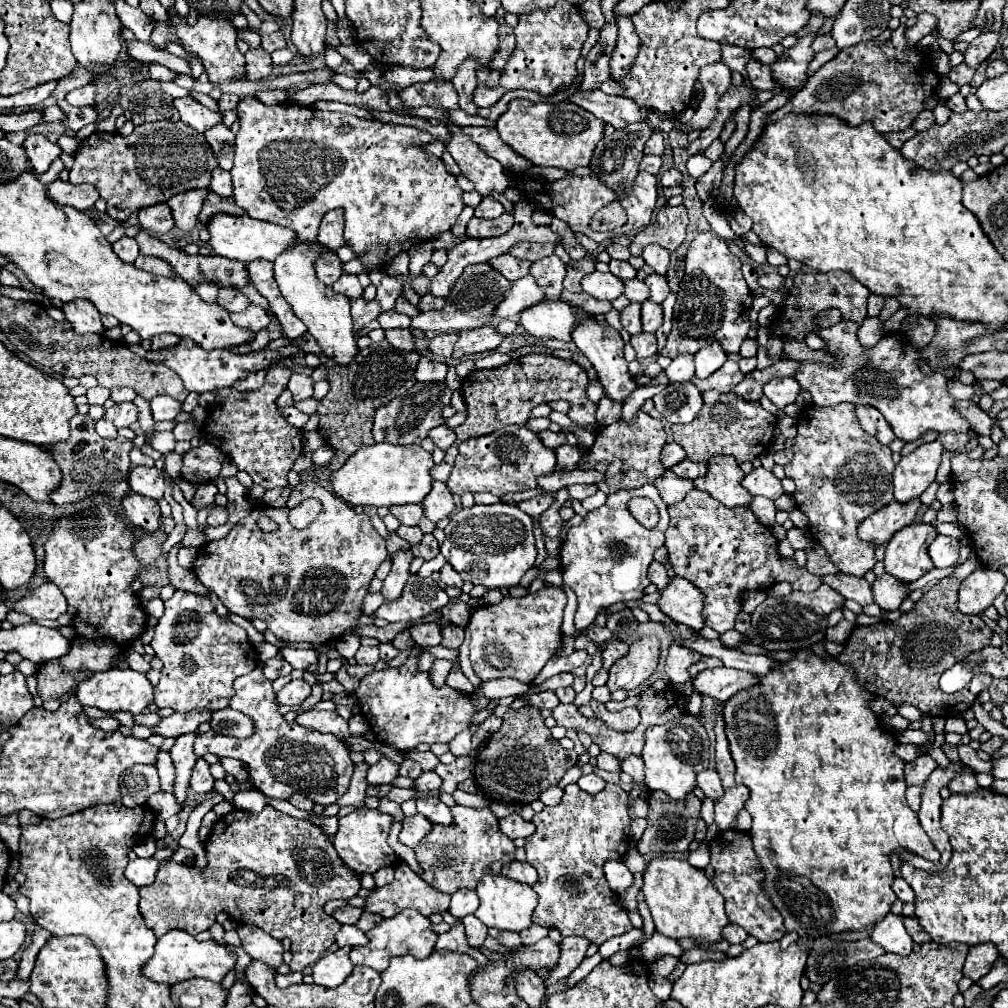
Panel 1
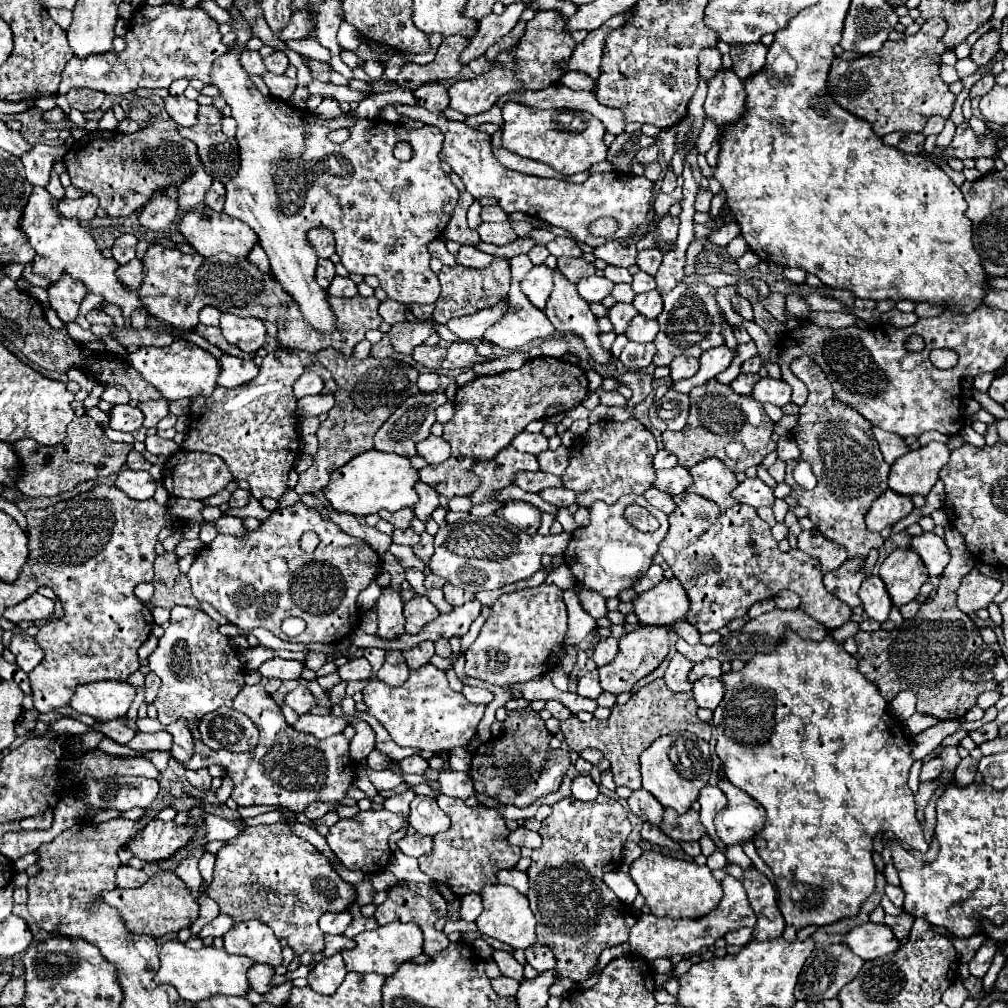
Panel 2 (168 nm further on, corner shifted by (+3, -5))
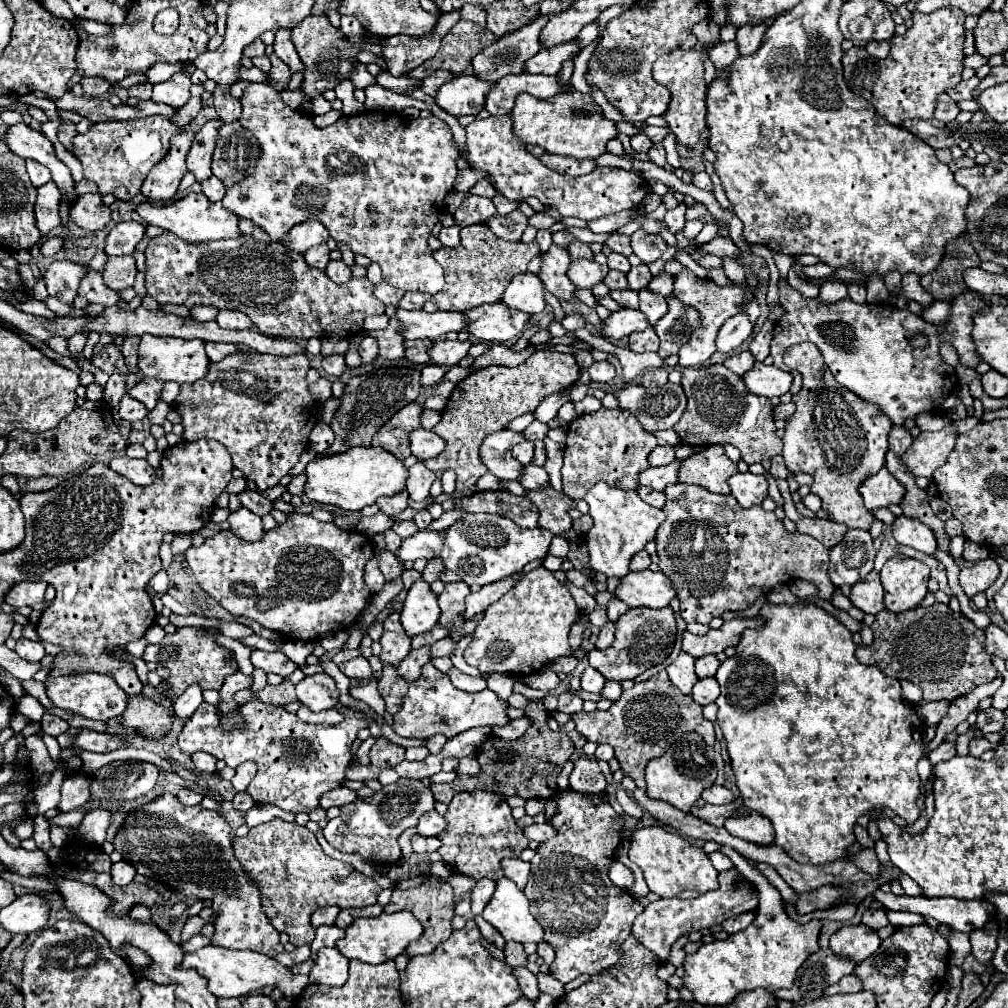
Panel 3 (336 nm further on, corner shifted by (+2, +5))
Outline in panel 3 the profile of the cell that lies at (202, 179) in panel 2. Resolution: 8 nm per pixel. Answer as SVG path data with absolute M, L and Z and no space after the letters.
M221 118L209 120L195 136L193 146L187 154L187 168L197 176L197 182L203 182L211 176L211 156L217 142L217 132L225 122Z

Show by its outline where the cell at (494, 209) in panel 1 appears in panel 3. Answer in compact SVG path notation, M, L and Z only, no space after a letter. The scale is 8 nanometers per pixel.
M499 194L493 198L493 204L495 204L495 208L497 208L499 214L509 214L509 212L513 212L513 210L519 208L517 202L511 202L511 200L507 200L505 196L499 196Z

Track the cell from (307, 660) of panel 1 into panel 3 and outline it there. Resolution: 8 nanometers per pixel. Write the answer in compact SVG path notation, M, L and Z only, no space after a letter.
M263 650L251 652L251 664L255 668L261 668L263 672L273 672L283 678L287 678L297 668L297 664L291 662L283 652L263 652Z

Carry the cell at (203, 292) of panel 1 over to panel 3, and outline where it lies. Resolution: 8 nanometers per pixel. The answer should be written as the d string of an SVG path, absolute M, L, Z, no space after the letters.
M193 306L193 308L191 308L191 316L193 316L197 322L215 320L217 312L219 312L219 310L213 308L213 306Z

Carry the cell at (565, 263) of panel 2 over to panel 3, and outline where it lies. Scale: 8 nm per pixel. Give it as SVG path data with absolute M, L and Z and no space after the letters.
M575 240L573 244L569 244L567 250L569 250L569 254L571 254L573 260L577 260L577 258L593 258L593 252L591 252L589 244L579 242L579 240Z

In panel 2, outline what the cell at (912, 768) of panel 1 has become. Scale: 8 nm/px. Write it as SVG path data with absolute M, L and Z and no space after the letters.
M934 758L934 760L928 760L922 770L920 770L920 782L930 782L930 780L936 780L942 772L942 760L940 758Z

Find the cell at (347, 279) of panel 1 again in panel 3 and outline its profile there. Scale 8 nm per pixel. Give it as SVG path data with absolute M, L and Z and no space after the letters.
M331 260L331 262L327 264L327 268L325 268L325 274L327 274L333 282L337 282L337 284L347 282L347 280L351 278L351 270L349 270L349 266L347 266L343 260Z

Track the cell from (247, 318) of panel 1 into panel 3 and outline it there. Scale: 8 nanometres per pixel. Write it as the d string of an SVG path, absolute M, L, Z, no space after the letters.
M219 310L215 322L225 330L245 330L245 328L253 326L253 322L247 314L233 312L233 310Z

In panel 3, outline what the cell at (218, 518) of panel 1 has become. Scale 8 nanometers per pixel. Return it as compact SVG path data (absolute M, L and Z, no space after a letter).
M239 508L237 512L231 512L229 524L231 524L231 532L245 542L257 542L265 534L261 518L257 514L245 510L245 508Z

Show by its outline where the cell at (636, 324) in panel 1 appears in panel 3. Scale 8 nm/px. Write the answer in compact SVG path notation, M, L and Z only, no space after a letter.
M611 290L609 292L609 296L615 300L615 302L619 302L619 304L623 304L625 308L639 308L639 298L637 298L637 292L635 290Z

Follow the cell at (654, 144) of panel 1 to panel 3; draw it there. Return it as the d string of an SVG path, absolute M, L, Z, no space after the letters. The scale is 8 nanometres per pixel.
M639 132L639 134L635 134L635 136L631 138L631 146L633 146L635 152L647 152L647 150L653 146L653 142L651 142L643 132Z

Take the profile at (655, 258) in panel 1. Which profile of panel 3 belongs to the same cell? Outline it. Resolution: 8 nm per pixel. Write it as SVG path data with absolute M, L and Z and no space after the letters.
M637 230L631 234L631 248L645 264L649 264L663 256L663 252L667 250L667 244L657 234L647 234L645 230Z

